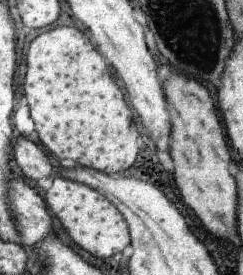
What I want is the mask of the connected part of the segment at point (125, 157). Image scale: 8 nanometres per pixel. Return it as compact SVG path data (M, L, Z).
M78 24L57 26L43 30L29 44L28 69L24 79L25 98L30 108L31 118L36 124L36 131L43 146L59 158L72 158L79 166L101 172L115 172L133 166L139 154L139 130L133 124L133 110L127 106L121 88L115 84L109 66L103 56L93 48L90 38Z

